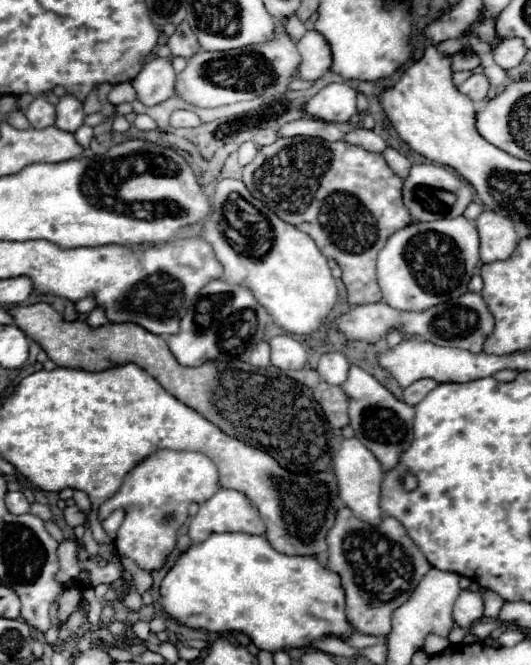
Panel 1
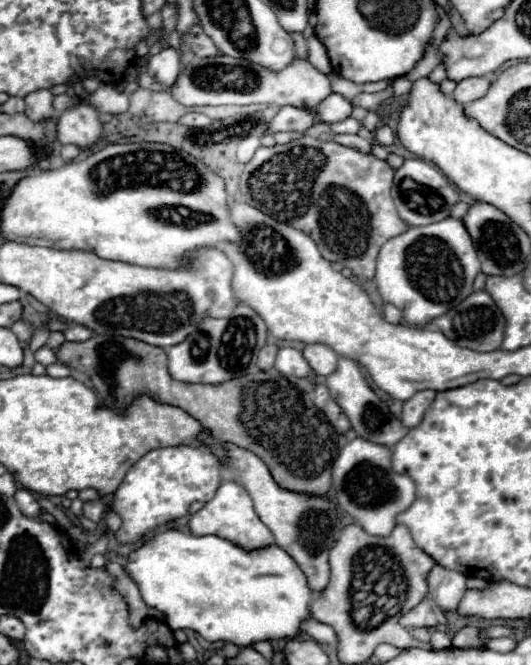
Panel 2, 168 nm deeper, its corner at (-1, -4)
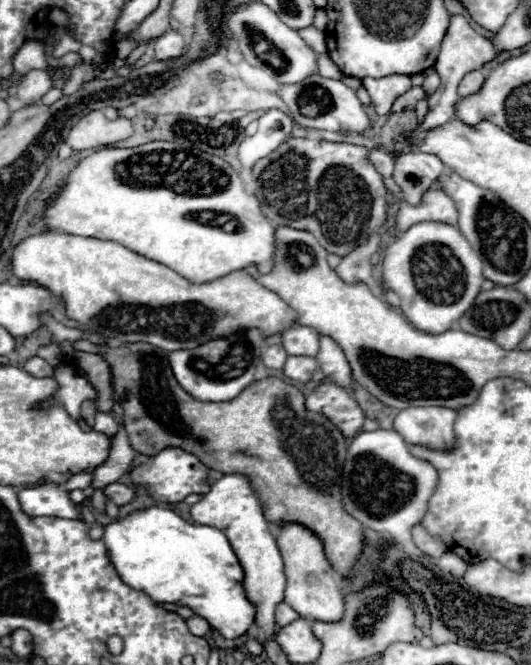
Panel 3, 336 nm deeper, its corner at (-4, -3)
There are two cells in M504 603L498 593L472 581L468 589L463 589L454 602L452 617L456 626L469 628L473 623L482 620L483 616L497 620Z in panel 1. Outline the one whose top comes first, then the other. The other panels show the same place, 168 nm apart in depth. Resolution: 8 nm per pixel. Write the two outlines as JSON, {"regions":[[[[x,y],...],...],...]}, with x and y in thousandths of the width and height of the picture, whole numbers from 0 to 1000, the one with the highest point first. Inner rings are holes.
{"regions":[[[[889,874],[881,886],[908,895],[910,926],[919,928],[923,932],[936,932],[936,928],[940,928],[940,922],[951,907],[949,901],[945,901],[938,892],[932,892],[932,889],[906,883],[900,877],[896,877],[896,874]]],[[[872,886],[855,905],[851,919],[857,940],[883,944],[910,929],[910,898],[904,892]]]]}

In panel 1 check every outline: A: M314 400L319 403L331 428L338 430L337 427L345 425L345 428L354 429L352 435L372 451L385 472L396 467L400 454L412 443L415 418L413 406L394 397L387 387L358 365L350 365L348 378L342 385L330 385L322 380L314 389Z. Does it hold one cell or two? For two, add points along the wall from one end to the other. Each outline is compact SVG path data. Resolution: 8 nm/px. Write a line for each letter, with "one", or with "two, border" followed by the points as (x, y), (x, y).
A: two, border (339, 385), (339, 388), (347, 397), (349, 426)

